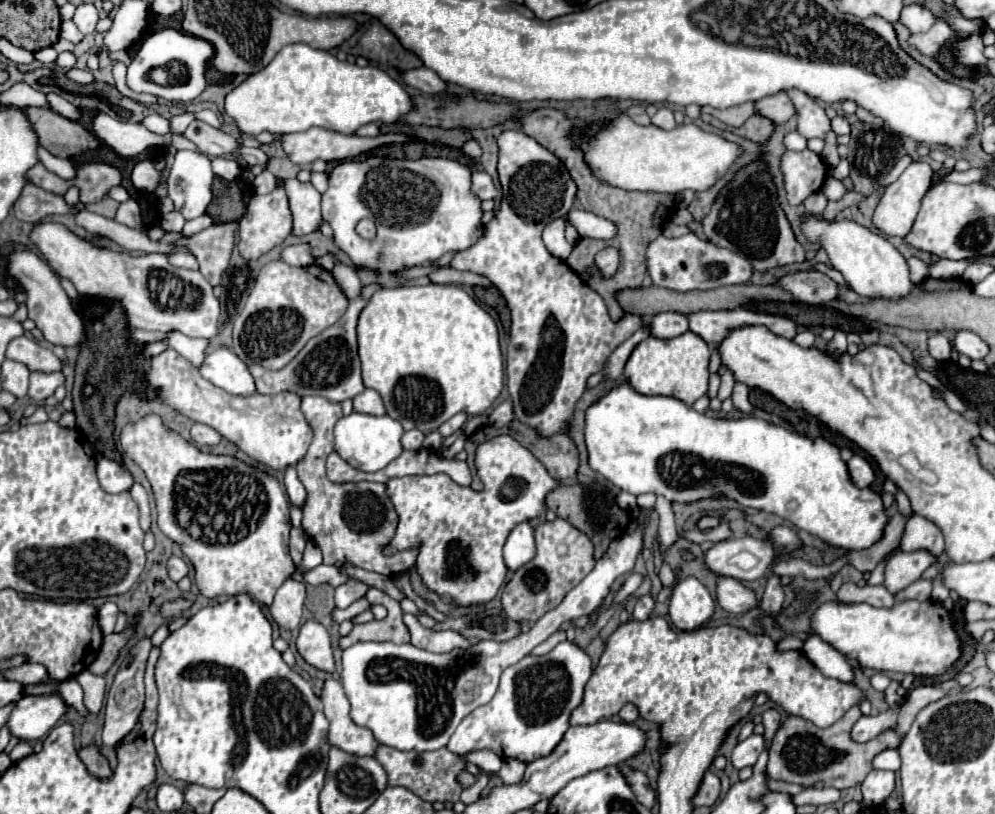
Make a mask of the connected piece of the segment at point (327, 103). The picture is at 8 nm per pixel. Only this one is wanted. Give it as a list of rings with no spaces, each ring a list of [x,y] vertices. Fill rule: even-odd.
[[[294,43],[282,47],[264,69],[248,75],[238,87],[234,87],[224,97],[224,107],[226,113],[236,121],[238,129],[248,135],[258,135],[262,131],[268,131],[272,135],[284,135],[306,131],[310,127],[326,127],[338,133],[354,133],[360,125],[372,121],[396,123],[400,115],[412,109],[412,101],[410,95],[402,89],[402,85],[378,67],[358,67],[348,61],[338,61],[328,51],[312,49],[306,43]]]

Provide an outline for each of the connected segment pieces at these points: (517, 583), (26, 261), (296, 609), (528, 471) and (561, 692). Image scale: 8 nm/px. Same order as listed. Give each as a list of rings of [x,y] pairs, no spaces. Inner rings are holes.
[[[566,519],[546,521],[534,531],[536,537],[536,557],[520,567],[510,583],[504,587],[502,605],[510,619],[514,621],[538,621],[544,613],[554,609],[570,589],[574,589],[596,565],[594,545],[586,533],[572,527]]]
[[[16,249],[8,257],[8,273],[20,281],[20,285],[26,291],[26,307],[28,307],[28,319],[36,323],[36,327],[44,333],[44,339],[52,345],[60,347],[82,347],[86,343],[86,329],[82,317],[74,311],[70,297],[62,289],[58,277],[52,273],[48,263],[38,259],[34,253]]]
[[[288,579],[274,597],[274,603],[270,605],[272,621],[280,629],[296,629],[302,619],[304,609],[304,597],[306,597],[306,585],[296,579]]]
[[[498,435],[480,443],[474,463],[484,485],[480,493],[470,487],[458,487],[448,475],[394,477],[386,483],[386,495],[400,521],[384,553],[390,555],[416,547],[416,571],[422,583],[444,603],[456,607],[478,607],[498,595],[508,573],[502,559],[506,537],[514,525],[544,513],[546,495],[560,485],[560,481],[554,481],[548,469],[510,435]]]
[[[558,643],[548,655],[524,657],[504,669],[500,687],[490,703],[474,709],[454,731],[448,749],[456,755],[472,751],[494,751],[500,757],[512,757],[524,763],[552,753],[570,727],[570,711],[580,705],[584,685],[592,675],[590,655],[576,643]]]

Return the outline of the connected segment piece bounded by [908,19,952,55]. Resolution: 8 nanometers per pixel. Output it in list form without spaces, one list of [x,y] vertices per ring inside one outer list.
[[[936,19],[934,27],[932,27],[930,31],[910,35],[908,43],[910,43],[916,51],[920,51],[922,55],[936,55],[938,49],[940,49],[950,37],[952,37],[952,29],[950,29],[944,21]]]

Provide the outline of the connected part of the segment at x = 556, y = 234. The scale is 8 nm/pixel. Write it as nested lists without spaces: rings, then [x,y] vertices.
[[[554,219],[554,221],[550,221],[550,223],[546,225],[546,229],[544,229],[544,233],[542,233],[542,241],[544,241],[546,249],[548,249],[554,257],[558,257],[558,259],[562,259],[562,261],[566,261],[566,259],[570,257],[572,249],[574,249],[574,247],[566,241],[566,237],[564,237],[564,221],[562,221],[562,219]]]

